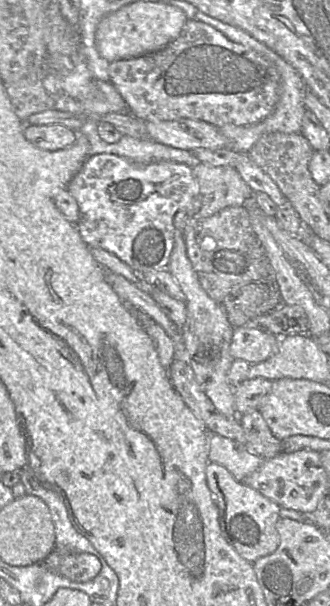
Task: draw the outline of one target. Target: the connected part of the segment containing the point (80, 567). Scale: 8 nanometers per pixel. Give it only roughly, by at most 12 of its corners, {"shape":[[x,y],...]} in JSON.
{"shape":[[53,550],[43,561],[74,582],[101,570],[89,553]]}

